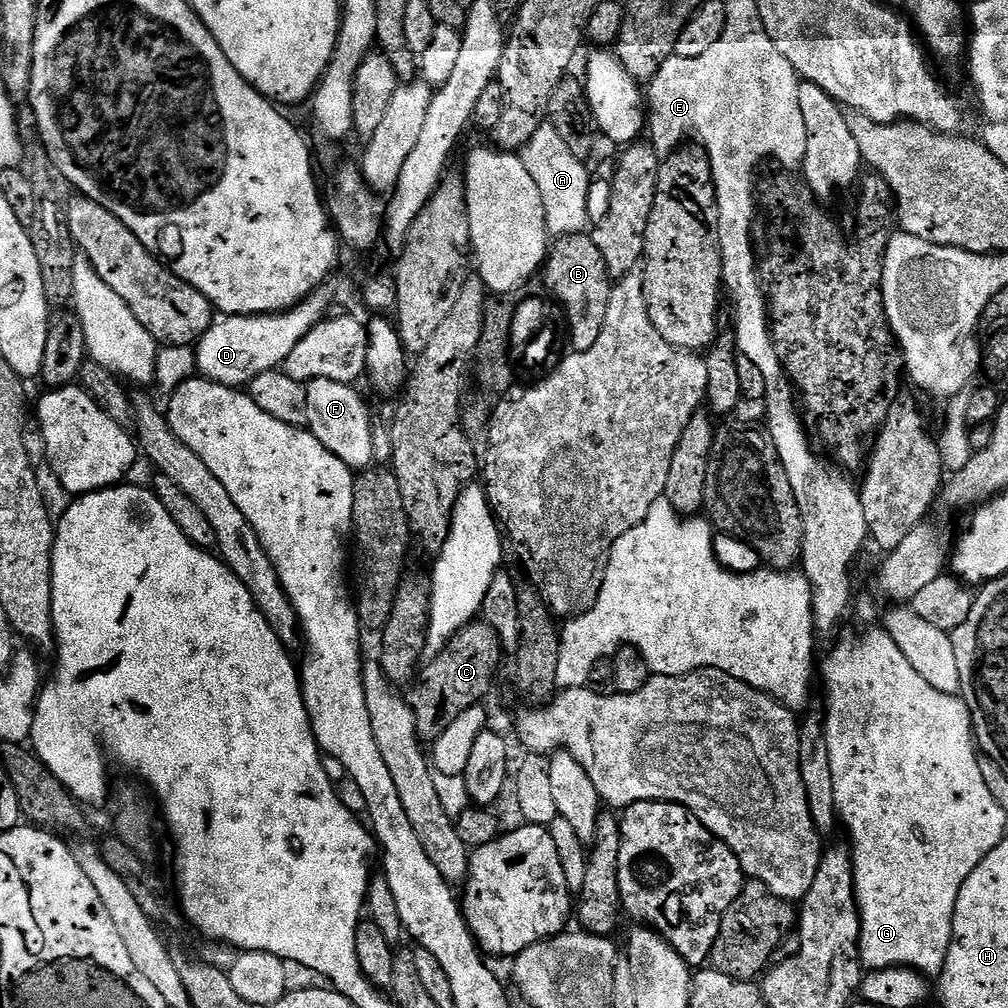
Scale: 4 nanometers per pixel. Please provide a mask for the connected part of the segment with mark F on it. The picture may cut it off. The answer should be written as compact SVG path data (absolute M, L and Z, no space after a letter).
M330 378L309 380L306 394L306 414L308 415L307 429L330 450L341 462L350 469L363 470L373 467L374 438L372 429L374 421L368 413L368 404L355 391L353 385L342 382L330 382Z

